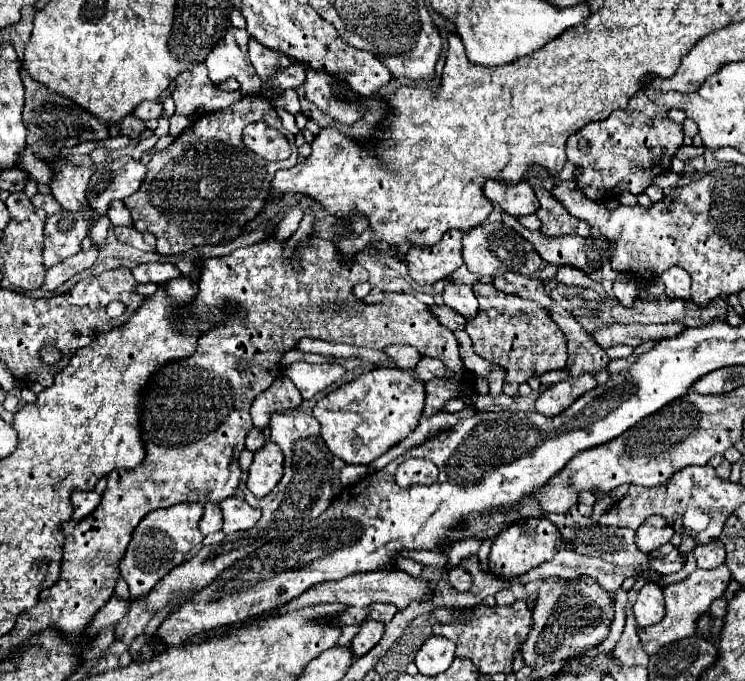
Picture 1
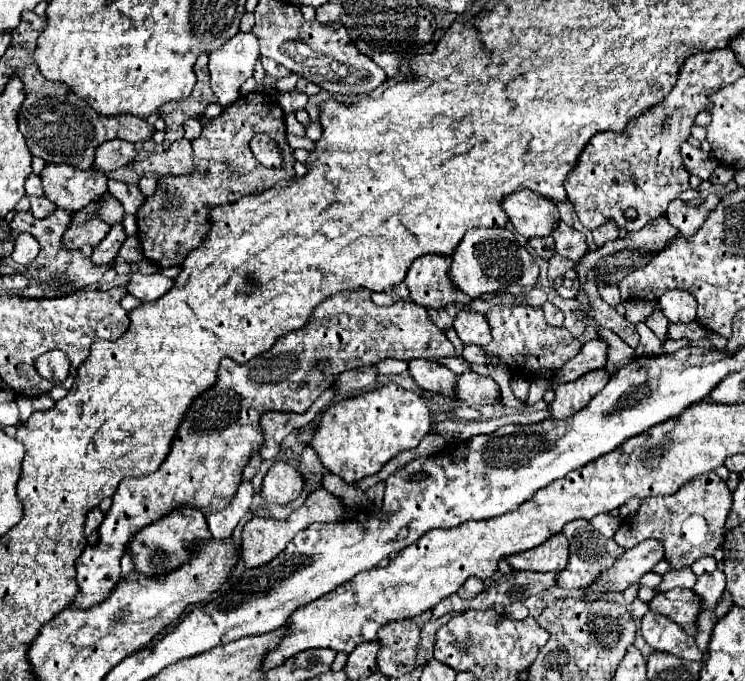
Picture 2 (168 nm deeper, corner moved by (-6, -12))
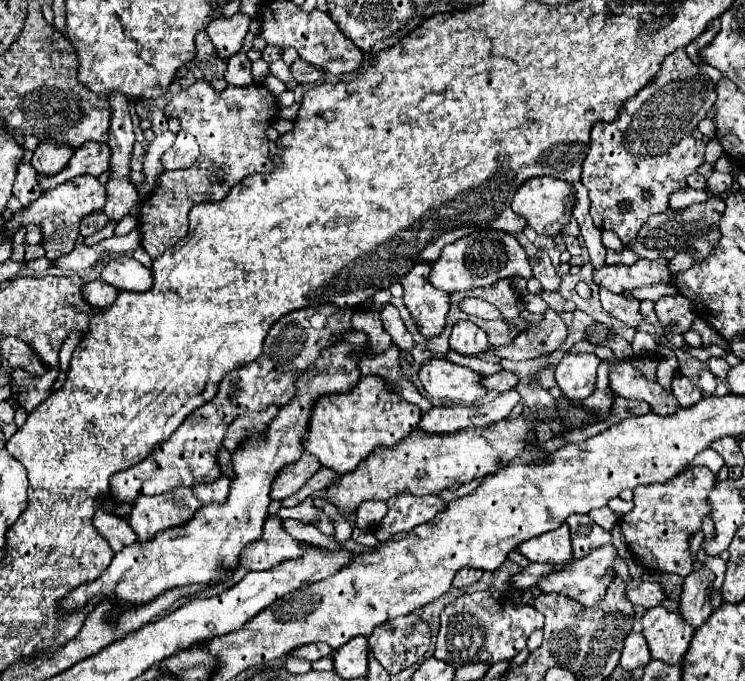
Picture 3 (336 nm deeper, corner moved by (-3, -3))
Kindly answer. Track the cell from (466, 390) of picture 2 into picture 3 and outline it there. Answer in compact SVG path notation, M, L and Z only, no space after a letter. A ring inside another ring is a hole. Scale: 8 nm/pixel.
M501 371L495 375L487 375L481 379L481 385L489 391L489 393L503 393L507 389L513 389L519 383L519 377L513 371Z

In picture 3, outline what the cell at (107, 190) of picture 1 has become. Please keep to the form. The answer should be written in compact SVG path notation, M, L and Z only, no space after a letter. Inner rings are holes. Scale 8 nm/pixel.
M91 213L91 215L87 215L87 217L83 217L81 219L81 225L79 225L79 233L83 235L83 237L89 237L89 235L93 235L95 231L99 231L99 229L103 229L107 225L107 215L101 215L101 213Z

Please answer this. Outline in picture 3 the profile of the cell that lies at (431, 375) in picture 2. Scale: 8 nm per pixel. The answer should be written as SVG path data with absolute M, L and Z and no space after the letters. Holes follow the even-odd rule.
M431 357L419 369L419 381L431 399L449 399L471 405L487 391L479 387L481 373L455 365L445 357Z

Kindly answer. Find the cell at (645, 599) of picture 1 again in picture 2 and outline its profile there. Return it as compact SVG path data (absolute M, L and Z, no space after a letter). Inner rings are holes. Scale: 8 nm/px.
M648 610L642 618L640 630L646 644L656 652L668 652L692 662L704 660L704 652L698 650L694 638L690 638L680 624L670 622L670 618L658 612Z

